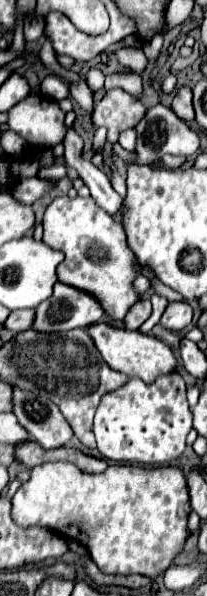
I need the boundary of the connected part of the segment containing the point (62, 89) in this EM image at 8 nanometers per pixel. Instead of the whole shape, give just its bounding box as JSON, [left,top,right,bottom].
[41,74,69,100]

